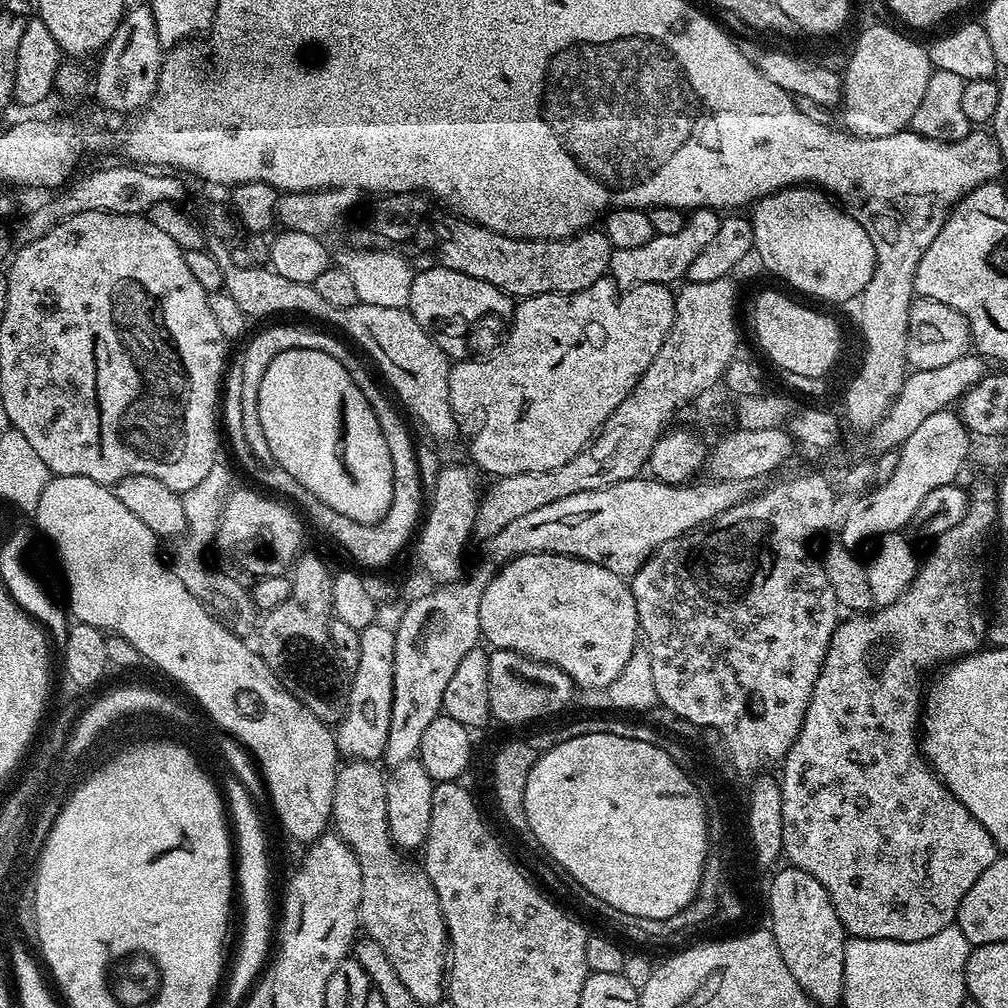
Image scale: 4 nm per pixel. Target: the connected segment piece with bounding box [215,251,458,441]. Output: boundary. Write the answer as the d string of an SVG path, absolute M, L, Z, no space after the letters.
M217 251L215 257L218 266L222 266L224 271L224 291L230 294L230 298L234 298L234 302L238 302L239 308L248 317L280 318L283 317L280 316L283 312L301 312L304 316L313 316L316 320L337 324L345 332L343 335L361 353L368 352L367 359L369 361L372 359L380 367L381 374L388 379L387 387L389 389L392 387L396 391L395 399L401 405L404 403L420 419L421 426L433 436L431 437L433 441L455 438L458 417L450 402L448 385L452 373L450 359L448 360L447 354L436 345L439 343L429 332L422 326L418 326L418 322L407 308L370 306L361 303L345 308L329 306L318 295L318 290L314 290L312 284L289 282L288 279L282 278L282 274L273 272L268 266L250 268L234 266L232 257L227 251Z

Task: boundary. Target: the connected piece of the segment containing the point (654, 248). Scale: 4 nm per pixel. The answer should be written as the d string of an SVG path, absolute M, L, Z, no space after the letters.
M698 208L685 219L678 234L653 234L650 242L645 242L643 246L633 246L627 250L613 248L608 276L615 280L621 289L633 288L636 284L672 286L675 285L675 280L683 281L688 275L690 265L694 263L694 258L698 258L698 254L702 254L704 247L713 240L721 219L721 213L717 209Z

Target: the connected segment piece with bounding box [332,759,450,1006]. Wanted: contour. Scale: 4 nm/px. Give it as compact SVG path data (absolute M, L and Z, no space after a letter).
M349 759L339 765L334 786L332 820L335 831L354 850L358 866L362 870L362 902L360 903L360 924L366 931L367 939L378 942L390 958L390 966L402 978L406 990L418 998L422 1006L436 1004L446 996L446 977L450 967L450 941L448 927L438 902L438 894L419 863L407 864L401 849L392 842L388 815L386 814L386 772L379 763L370 760Z

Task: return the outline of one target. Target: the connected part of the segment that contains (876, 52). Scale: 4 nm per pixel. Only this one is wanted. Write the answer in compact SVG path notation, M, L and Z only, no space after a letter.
M884 29L868 32L861 40L852 69L842 72L844 82L843 127L853 136L885 136L905 131L911 125L914 110L918 110L918 102L922 102L922 96L926 94L926 84L930 82L933 71L928 48L923 43L909 44L908 41L901 40L900 36L892 35L892 32L887 32Z

